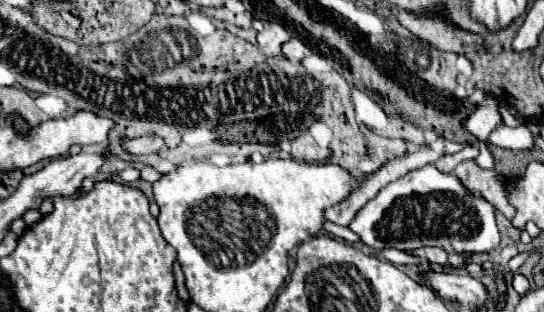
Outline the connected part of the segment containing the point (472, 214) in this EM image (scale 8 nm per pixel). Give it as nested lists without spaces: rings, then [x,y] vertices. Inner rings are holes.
[[[433,163],[385,185],[349,227],[375,251],[381,247],[441,247],[449,253],[491,253],[499,247],[495,207],[481,195],[473,195],[453,173],[443,173]]]

